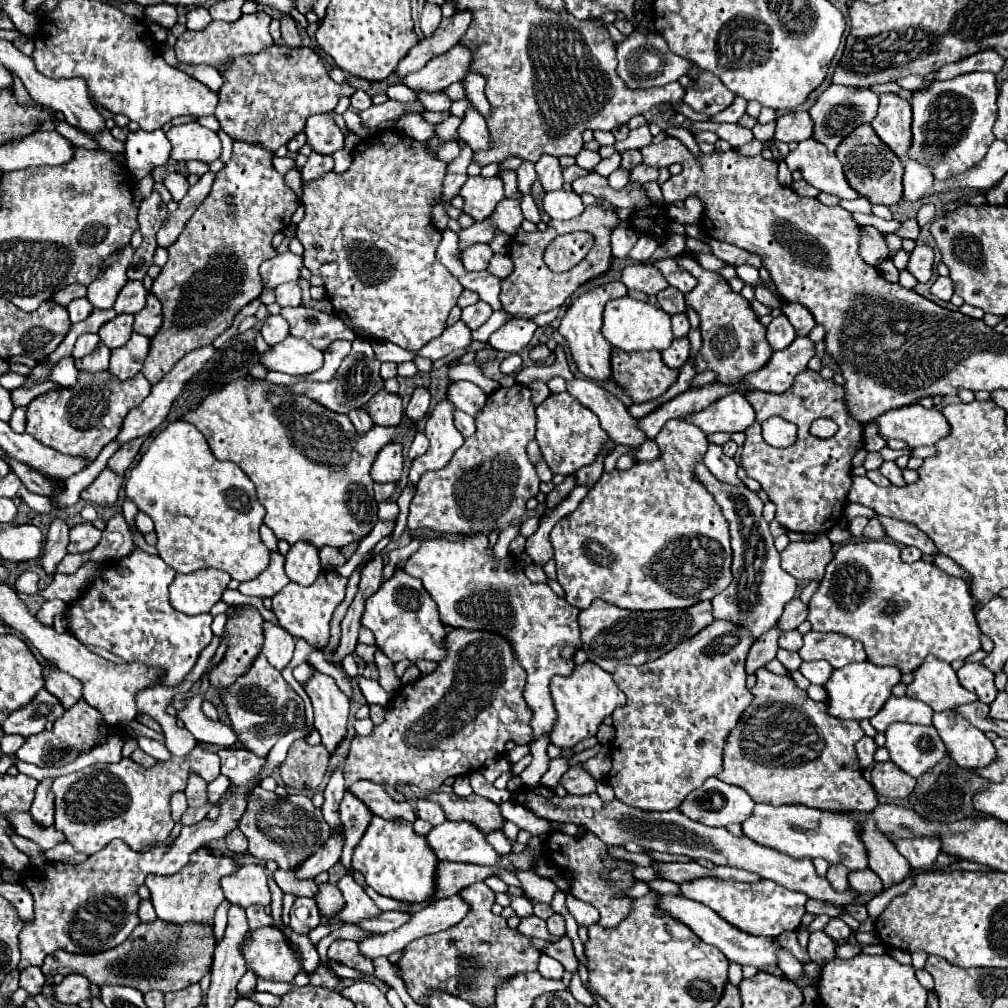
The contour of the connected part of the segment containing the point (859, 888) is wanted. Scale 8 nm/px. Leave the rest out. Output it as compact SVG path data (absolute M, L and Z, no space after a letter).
M872 870L848 874L848 882L850 882L850 888L858 894L880 894L884 890L880 878Z

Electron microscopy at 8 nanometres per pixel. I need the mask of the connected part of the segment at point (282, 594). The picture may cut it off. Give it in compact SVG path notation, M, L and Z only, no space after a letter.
M322 570L312 586L300 586L296 582L290 582L272 598L272 612L278 618L278 624L288 630L296 638L304 638L312 646L324 648L330 638L330 620L334 610L342 604L346 594L346 582L348 578L334 574L334 570Z

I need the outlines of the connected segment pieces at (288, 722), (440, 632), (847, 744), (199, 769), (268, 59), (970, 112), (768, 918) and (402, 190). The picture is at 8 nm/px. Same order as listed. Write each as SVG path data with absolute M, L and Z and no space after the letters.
M258 654L256 662L252 664L252 670L248 670L244 678L238 678L224 692L224 704L230 722L238 734L238 742L262 758L284 734L288 734L290 730L302 730L306 726L304 700L288 686L280 670L276 670L262 654Z
M406 572L394 574L366 600L362 624L374 632L376 646L382 648L392 662L400 662L404 658L412 662L418 658L440 662L444 658L446 632L440 622L440 614L436 614L436 602L432 602L432 596L424 590L422 582Z
M760 668L756 678L754 700L728 736L724 772L718 778L744 788L764 804L798 802L820 810L872 810L878 796L864 780L854 748L864 738L860 722L830 716L828 706L808 698L790 676L776 676Z
M194 748L188 758L172 758L158 762L152 770L144 770L134 760L124 758L118 764L88 766L68 776L54 778L52 792L56 804L54 828L84 854L96 854L110 840L120 838L132 850L146 850L148 846L164 844L170 838L174 820L170 816L170 796L176 788L184 788L188 774L196 772L206 782L218 778L220 758L216 752Z
M274 44L272 48L232 62L230 68L220 70L226 78L220 88L220 102L216 118L230 138L246 142L260 142L264 148L278 150L304 130L308 116L326 114L334 110L340 96L352 96L356 90L338 86L330 80L324 60L312 48L288 48Z
M968 72L952 80L932 82L924 90L912 92L912 146L906 154L908 160L916 160L932 170L932 176L940 182L948 182L972 170L988 152L988 146L996 140L992 126L996 122L996 76L990 72Z
M698 878L692 882L682 882L680 888L686 898L710 906L726 922L732 922L736 928L760 936L778 936L784 930L796 930L800 926L800 918L806 914L804 904L808 902L806 894L784 890L780 884L770 880L742 884L742 882L718 880L718 878Z
M380 130L376 132L374 136L368 136L364 138L356 148L354 148L354 154L352 154L352 166L342 172L342 174L336 174L336 172L328 172L326 178L318 178L316 182L310 182L304 186L304 196L302 196L302 202L304 202L304 208L306 208L306 214L304 214L304 220L298 224L296 228L296 238L302 242L304 246L304 266L312 272L313 275L319 275L324 281L324 288L326 288L326 296L328 300L332 302L334 306L334 314L338 318L342 318L342 322L358 336L362 338L376 338L376 340L388 340L388 342L394 342L406 350L420 350L426 342L438 338L442 334L442 330L446 328L446 320L448 320L448 312L452 306L456 306L456 300L460 296L460 292L464 290L462 284L438 262L436 258L436 248L442 240L442 232L432 226L432 208L436 206L436 202L440 200L442 196L442 182L444 182L444 176L446 176L446 162L438 160L432 150L436 150L438 146L442 146L444 140L440 138L430 138L426 142L418 142L410 136L404 136L400 134L398 130Z

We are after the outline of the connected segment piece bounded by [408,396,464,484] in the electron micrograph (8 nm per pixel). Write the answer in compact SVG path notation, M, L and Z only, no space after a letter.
M444 396L434 404L430 418L426 420L424 434L430 440L430 448L424 456L416 458L410 468L410 482L416 484L426 470L440 470L454 456L454 452L464 444L464 436L454 426L456 406Z

